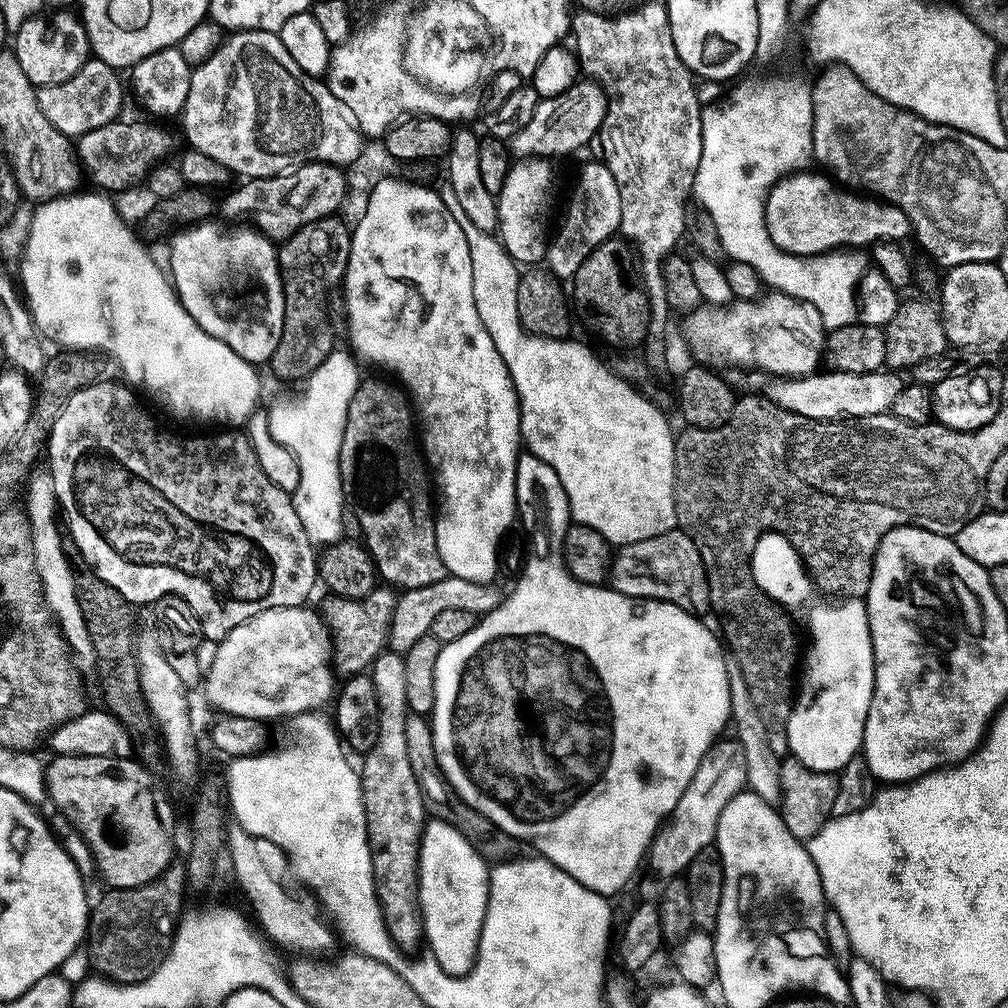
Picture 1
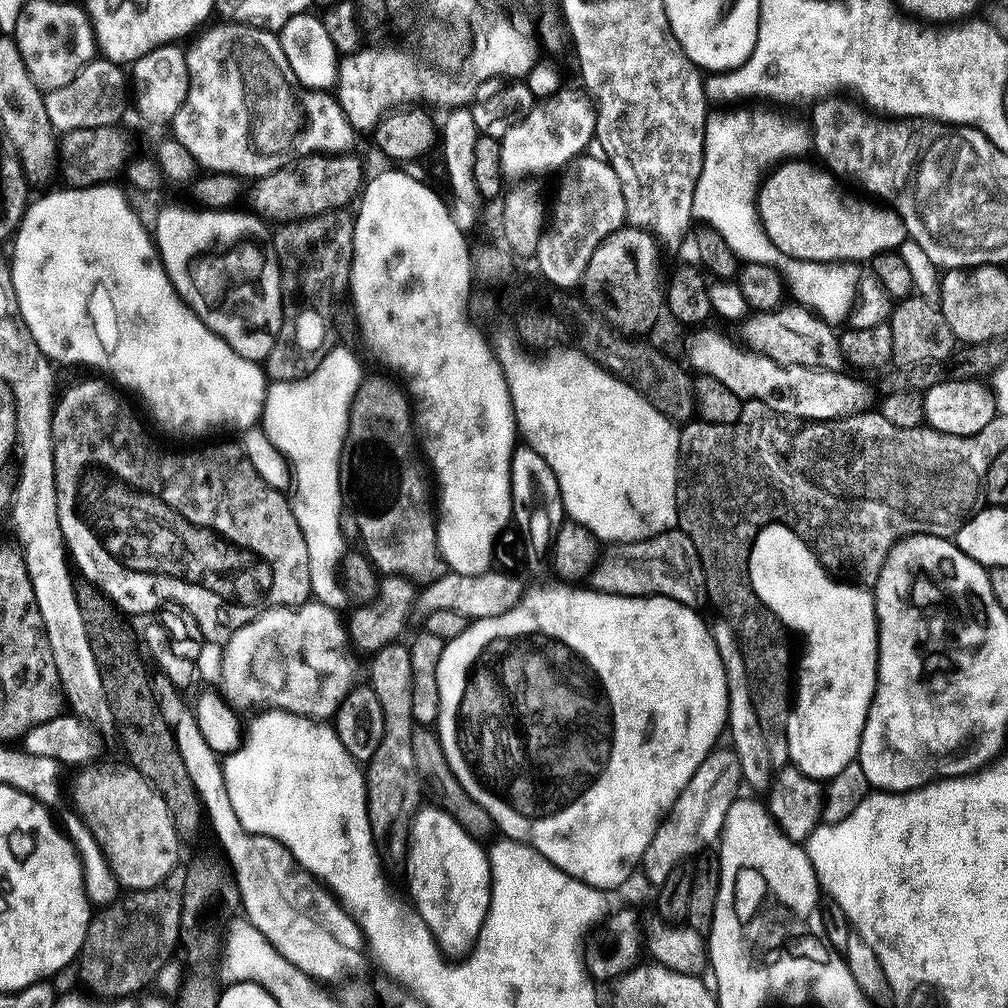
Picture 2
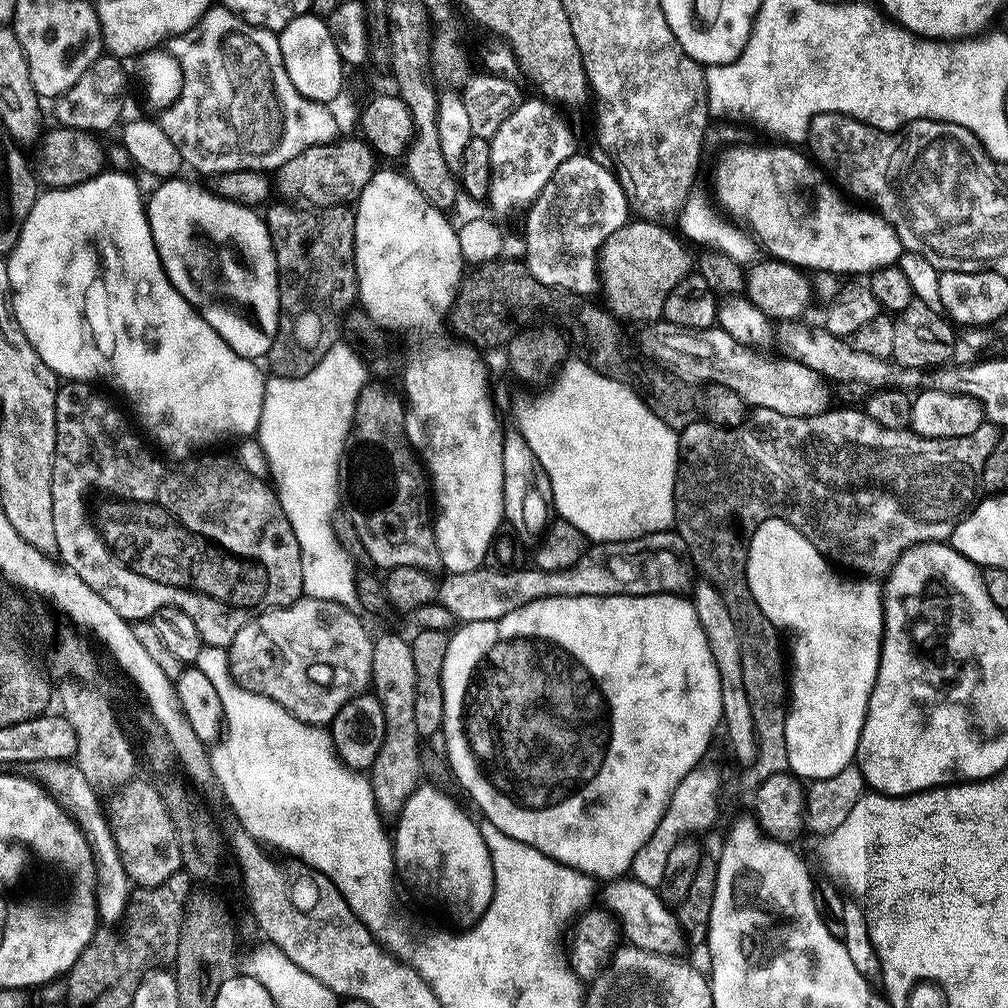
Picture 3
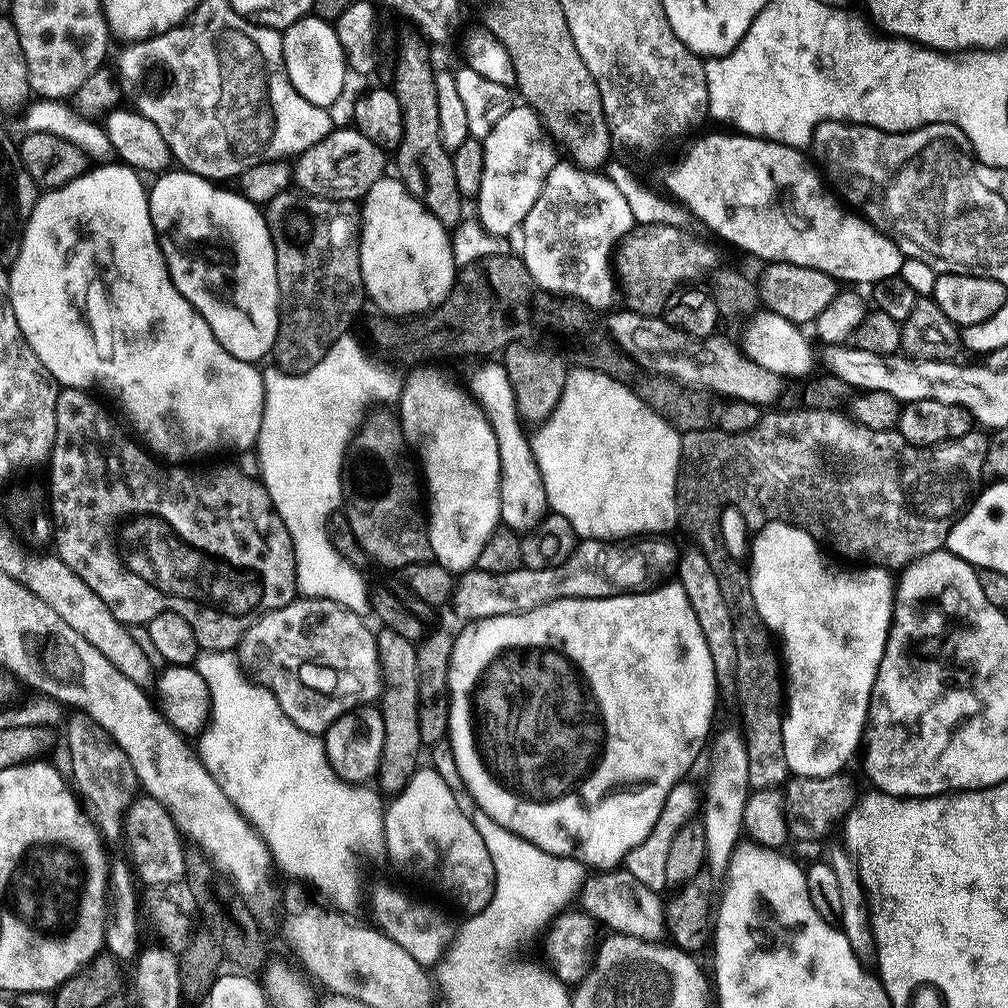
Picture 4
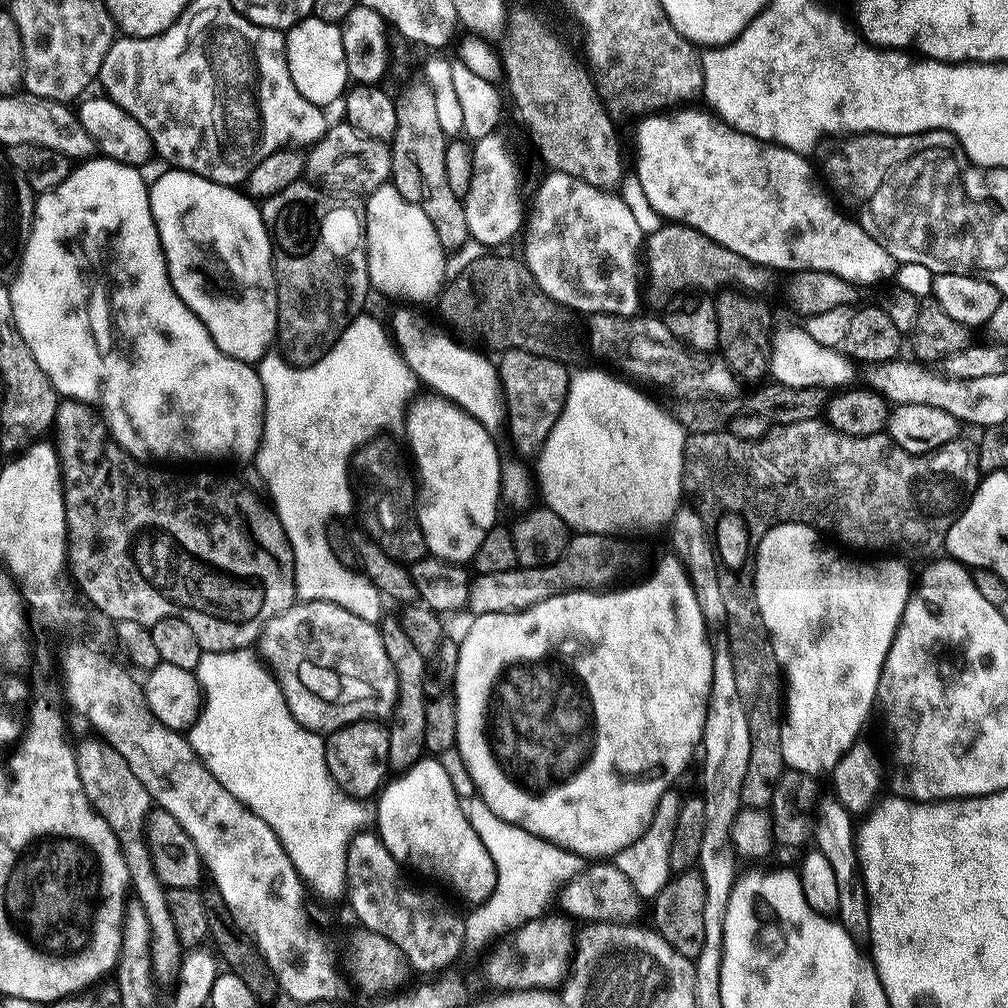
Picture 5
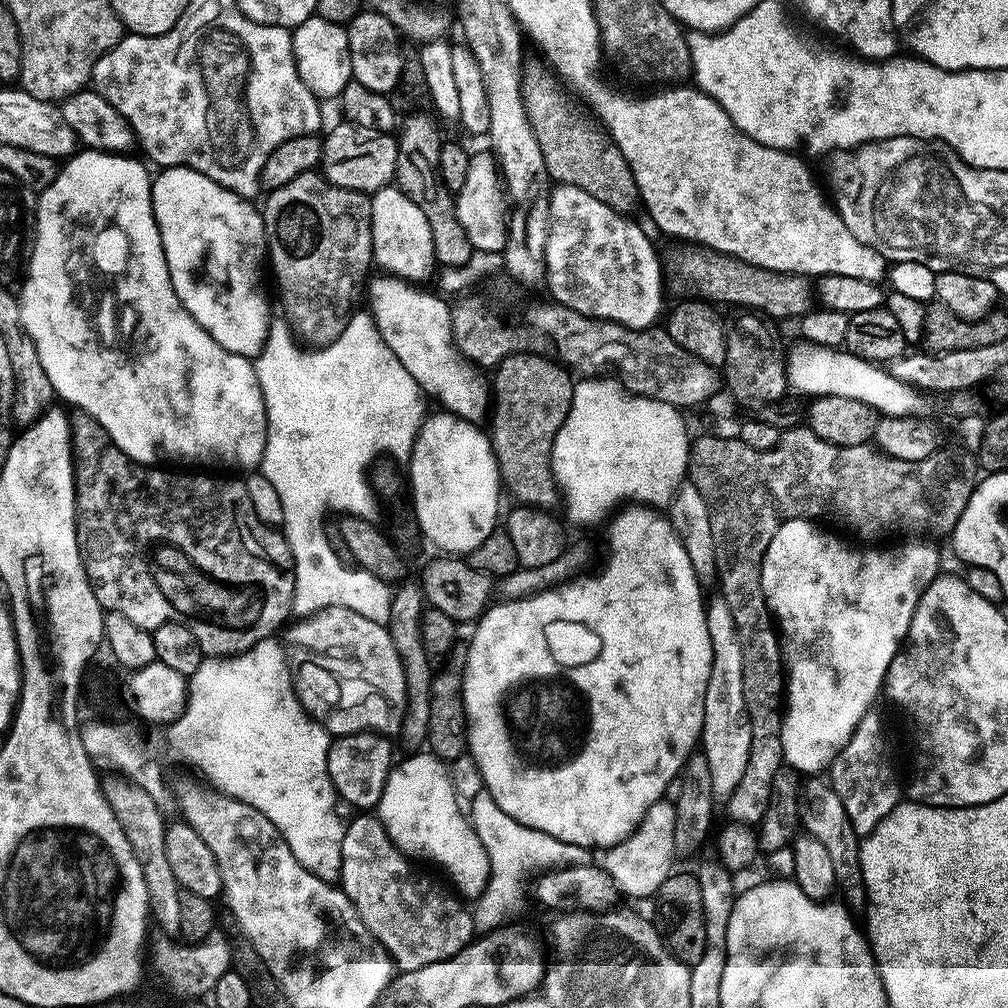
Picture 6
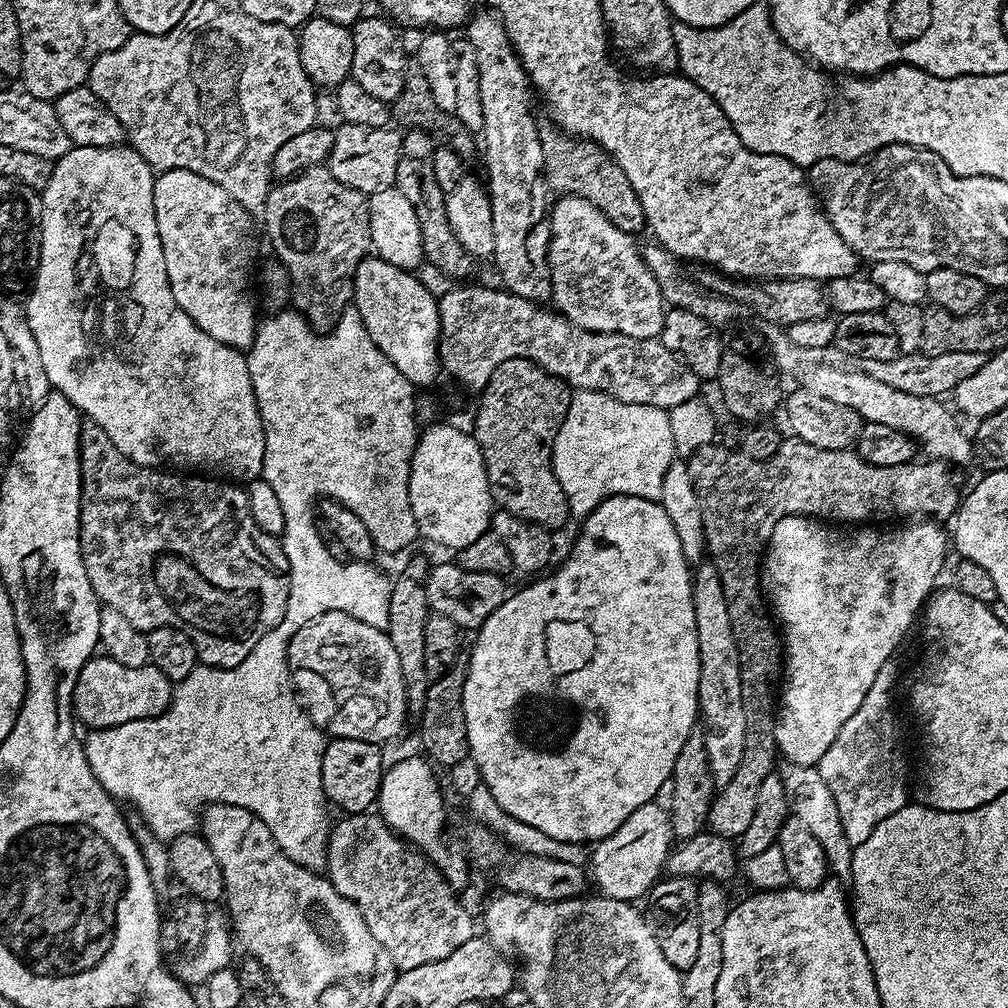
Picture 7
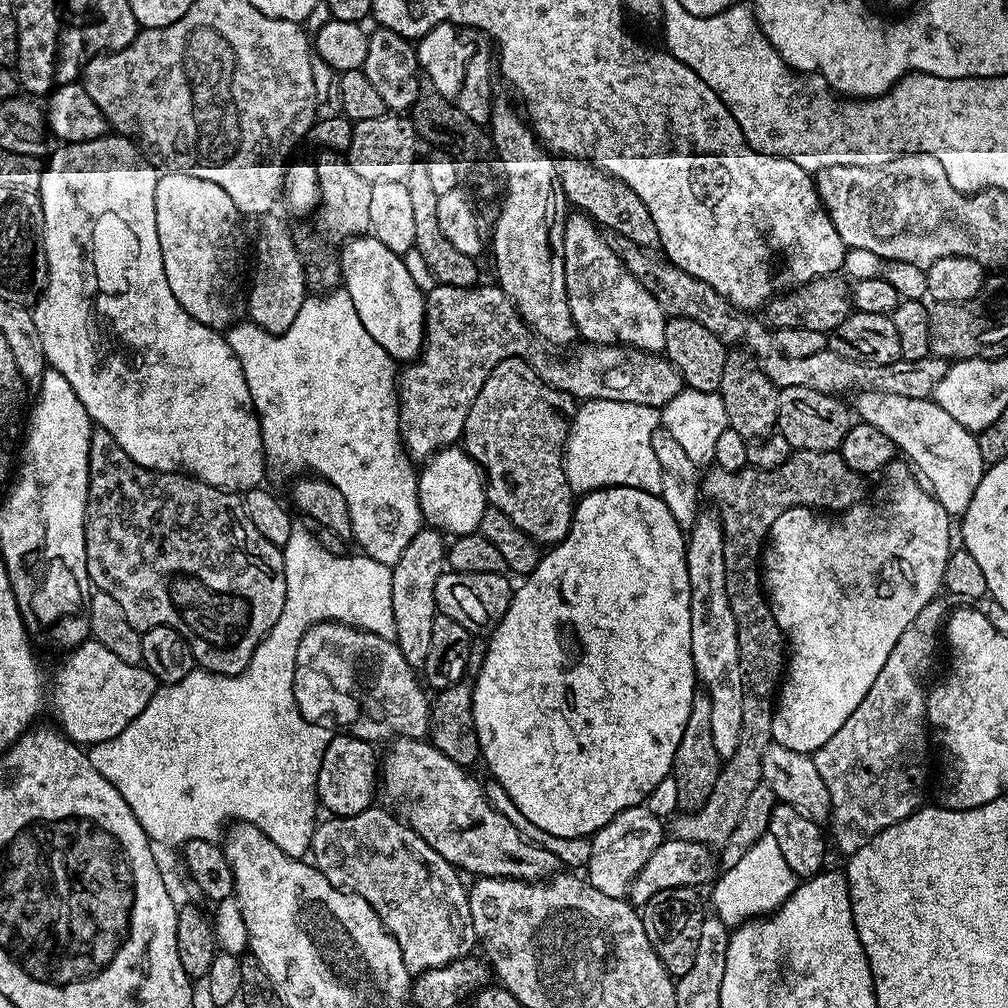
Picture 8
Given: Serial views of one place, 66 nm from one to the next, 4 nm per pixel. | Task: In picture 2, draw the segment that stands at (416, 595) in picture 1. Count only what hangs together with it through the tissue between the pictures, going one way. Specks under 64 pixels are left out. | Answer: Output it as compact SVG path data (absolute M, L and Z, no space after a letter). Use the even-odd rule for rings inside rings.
M489 570L482 574L462 574L461 572L445 571L442 578L423 585L419 589L414 608L424 616L432 616L435 612L457 612L465 616L465 621L485 620L501 616L520 601L522 587L521 577L503 570Z

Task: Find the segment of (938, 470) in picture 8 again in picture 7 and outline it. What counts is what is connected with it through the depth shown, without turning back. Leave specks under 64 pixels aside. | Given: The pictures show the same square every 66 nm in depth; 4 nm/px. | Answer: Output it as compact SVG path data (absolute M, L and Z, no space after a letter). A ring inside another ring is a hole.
M816 368L808 376L807 391L813 392L816 396L830 398L830 402L842 402L842 406L850 406L855 412L870 424L881 424L890 426L904 432L907 436L912 437L913 441L918 442L924 447L924 452L928 456L933 456L933 461L947 462L949 465L972 464L974 460L974 444L966 433L960 429L958 421L952 417L952 412L943 404L944 400L935 396L916 397L914 394L903 393L884 382L872 378L870 374L852 368Z

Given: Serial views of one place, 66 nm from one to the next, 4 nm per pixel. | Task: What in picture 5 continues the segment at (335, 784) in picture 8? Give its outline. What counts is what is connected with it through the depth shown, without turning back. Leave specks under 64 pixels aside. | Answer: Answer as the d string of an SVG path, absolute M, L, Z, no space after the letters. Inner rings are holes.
M376 718L354 720L336 732L327 733L324 753L326 754L326 766L334 782L350 796L369 798L368 796L373 795L372 797L375 797L385 783L384 775L389 775L390 772L388 729Z

